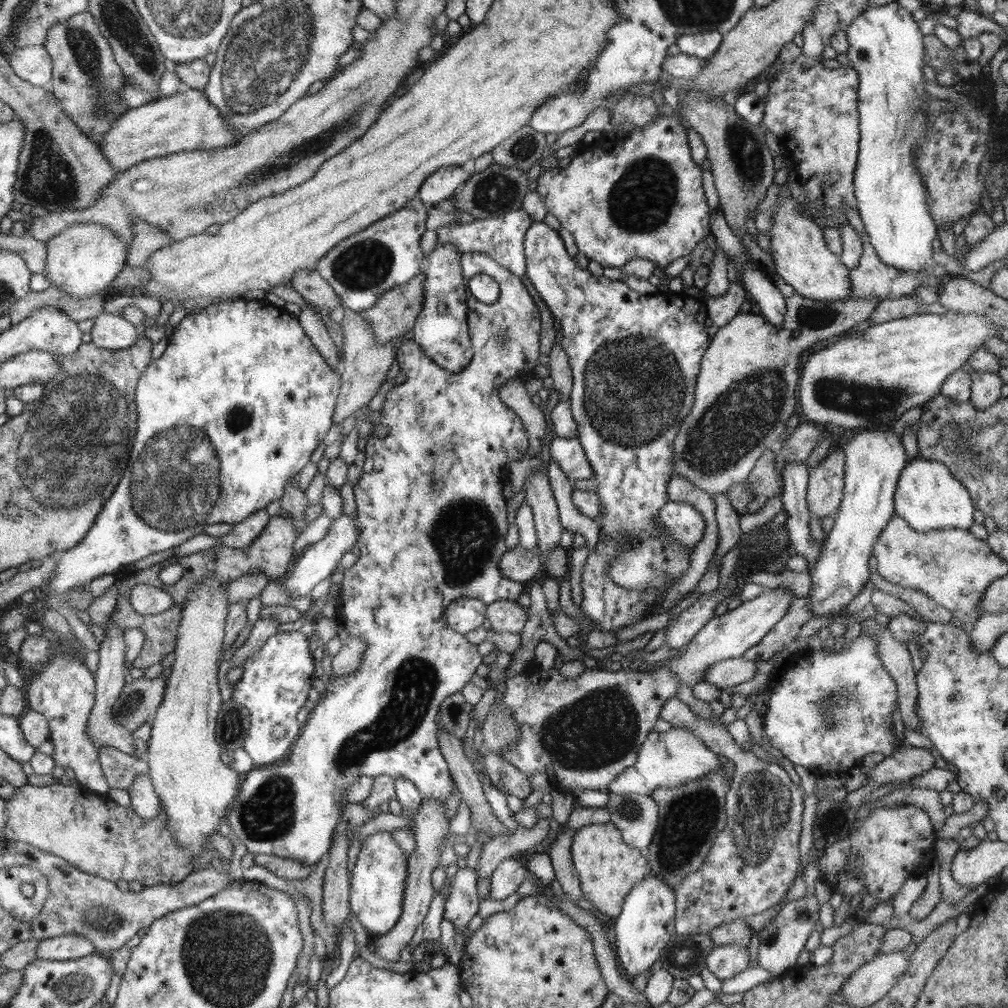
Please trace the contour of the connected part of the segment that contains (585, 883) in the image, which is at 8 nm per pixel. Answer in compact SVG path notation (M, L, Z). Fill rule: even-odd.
M613 822L594 823L574 831L571 845L574 869L580 877L582 893L600 913L616 919L622 911L624 898L648 875L641 851L622 841L620 830Z

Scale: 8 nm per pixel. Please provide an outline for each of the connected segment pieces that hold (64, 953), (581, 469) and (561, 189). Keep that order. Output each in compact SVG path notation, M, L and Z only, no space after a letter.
M68 934L41 939L37 944L37 958L42 960L81 959L95 952L94 945L85 936Z
M555 435L550 444L552 460L569 479L588 480L595 476L590 461L586 458L580 441Z
M659 115L650 124L635 127L622 138L624 142L614 144L612 148L598 146L598 148L592 150L592 154L590 154L589 144L580 145L578 154L566 167L552 167L540 177L536 192L542 197L547 212L554 214L561 227L566 228L572 234L578 247L578 252L584 254L589 260L594 260L594 262L598 262L603 267L621 268L626 262L630 262L634 258L644 258L644 260L655 262L658 267L667 267L676 258L690 254L698 243L705 242L708 235L711 235L711 216L709 215L708 203L702 186L702 167L692 159L691 150L687 144L687 128L680 123L680 119L676 115Z

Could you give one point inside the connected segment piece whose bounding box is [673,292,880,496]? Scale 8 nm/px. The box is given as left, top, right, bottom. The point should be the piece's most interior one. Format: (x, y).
(747, 388)

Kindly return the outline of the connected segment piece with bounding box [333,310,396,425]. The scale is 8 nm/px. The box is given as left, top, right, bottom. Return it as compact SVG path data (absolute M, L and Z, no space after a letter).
M347 311L341 325L338 326L338 333L343 334L342 360L339 372L341 390L335 405L333 425L342 423L346 418L366 408L377 395L378 389L384 385L396 357L393 342L378 344L374 338L372 327L360 313Z

